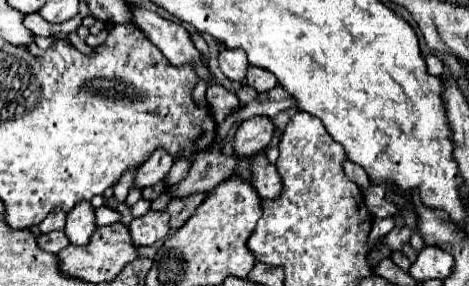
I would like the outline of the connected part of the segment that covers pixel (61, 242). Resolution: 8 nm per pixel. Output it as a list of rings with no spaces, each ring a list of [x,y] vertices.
[[[53,231],[53,233],[45,233],[45,235],[41,233],[41,235],[37,235],[37,245],[47,253],[57,255],[61,249],[65,249],[69,245],[69,239],[65,237],[63,231]]]

